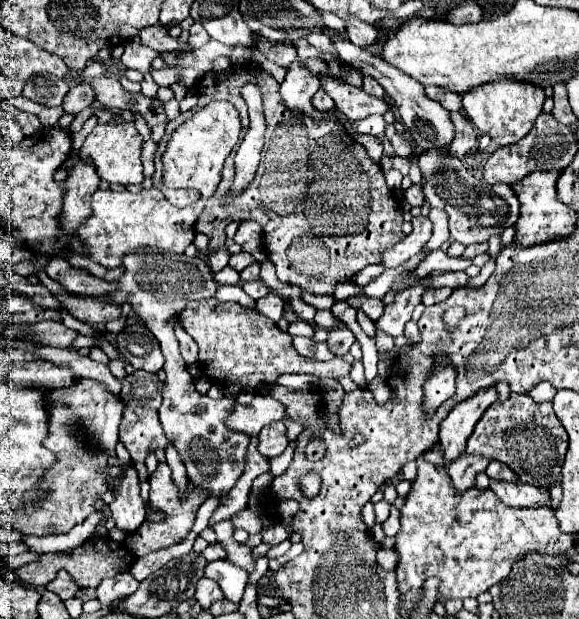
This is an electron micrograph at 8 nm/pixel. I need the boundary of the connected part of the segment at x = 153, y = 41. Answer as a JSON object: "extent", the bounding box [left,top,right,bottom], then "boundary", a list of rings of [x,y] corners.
{"extent":[139,25,189,53],"boundary":[[[153,25],[153,27],[145,27],[139,31],[139,37],[141,37],[141,43],[155,49],[157,53],[163,53],[163,51],[181,51],[181,49],[187,49],[187,37],[189,37],[189,31],[181,31],[181,35],[175,39],[169,35],[169,29],[167,27],[161,27],[161,25]]]}

